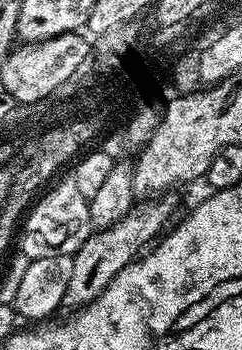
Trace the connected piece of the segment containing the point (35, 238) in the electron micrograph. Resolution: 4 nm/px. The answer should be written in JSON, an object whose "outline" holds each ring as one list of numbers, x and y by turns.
{"outline":[[67,179,60,185,52,184,22,218,21,228,17,233,17,249,24,252,29,261,76,253,81,243,85,243,93,232,87,203,88,198,77,191,74,180]]}

